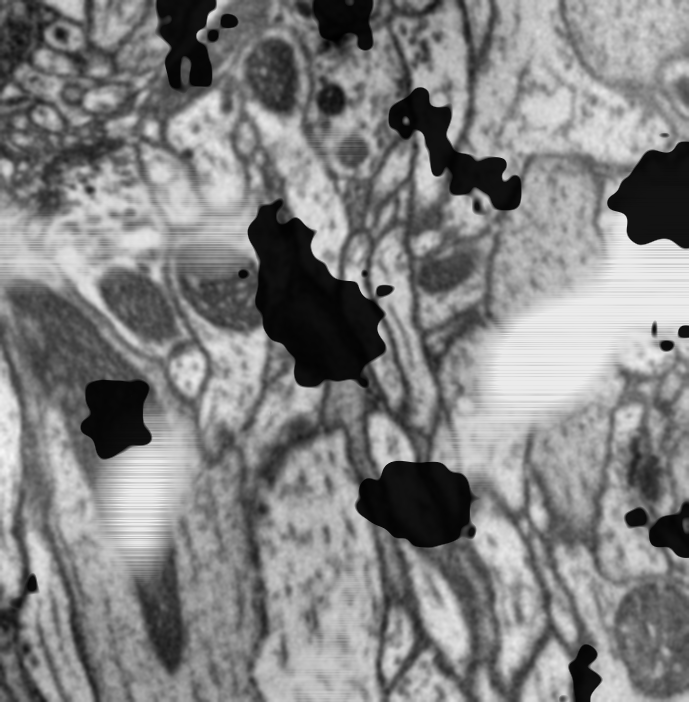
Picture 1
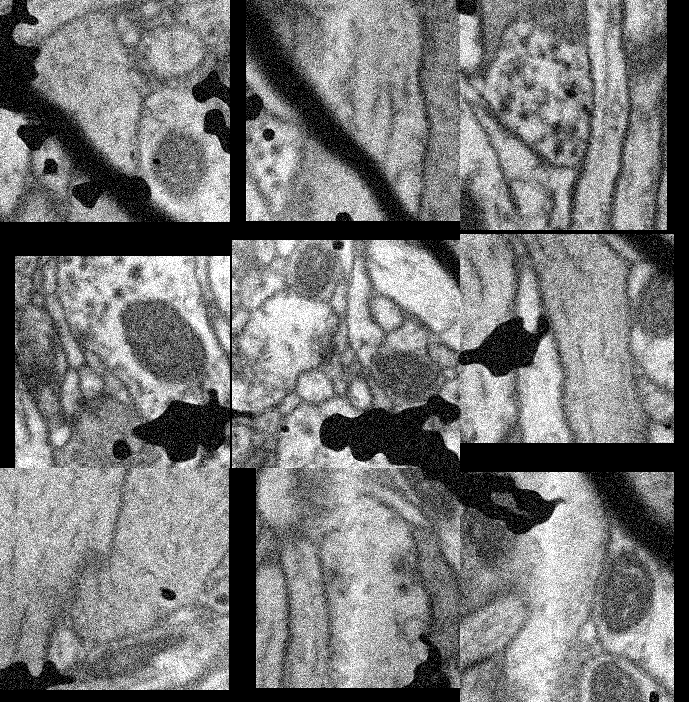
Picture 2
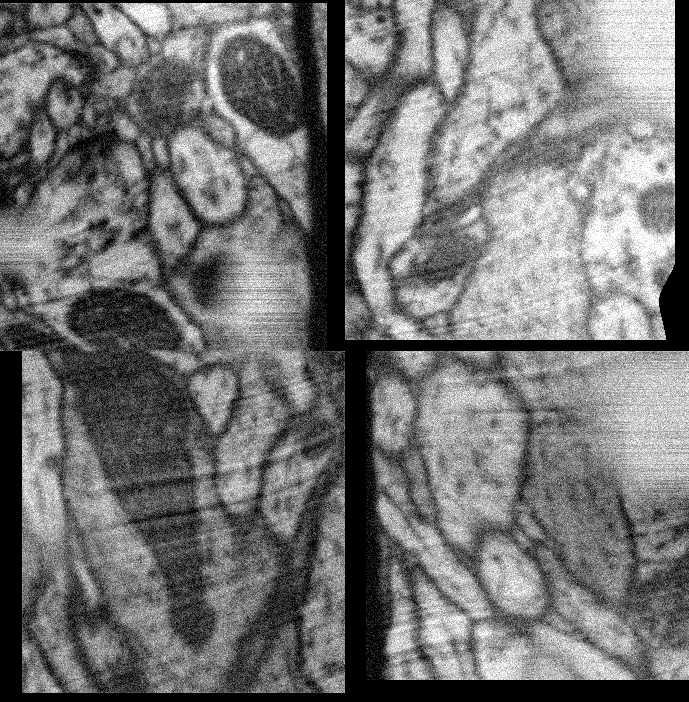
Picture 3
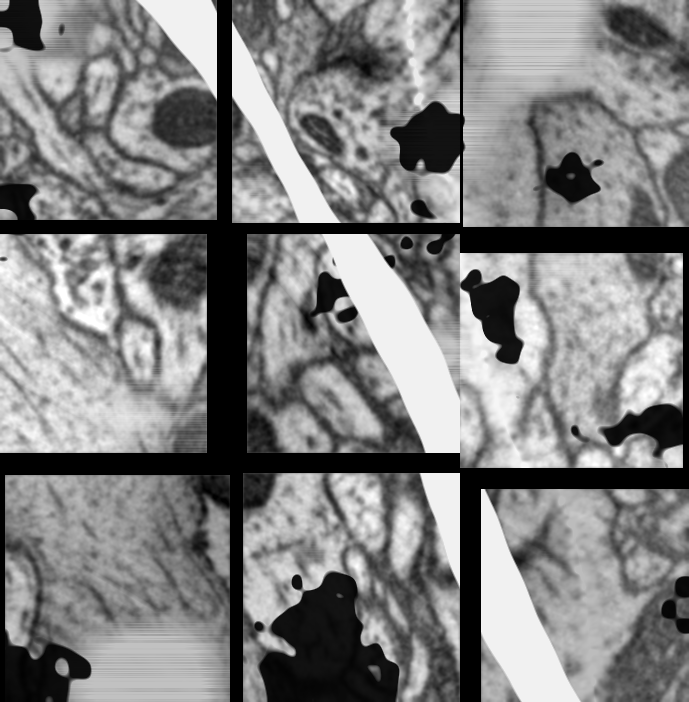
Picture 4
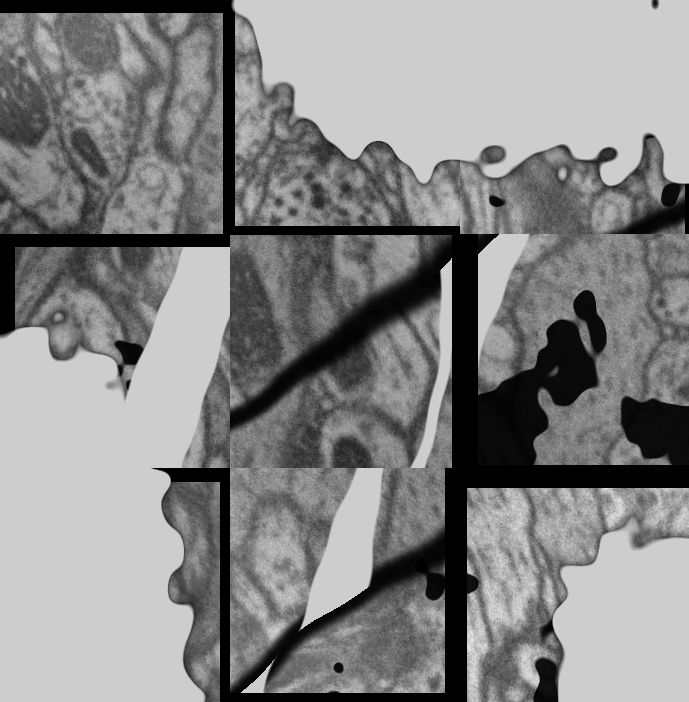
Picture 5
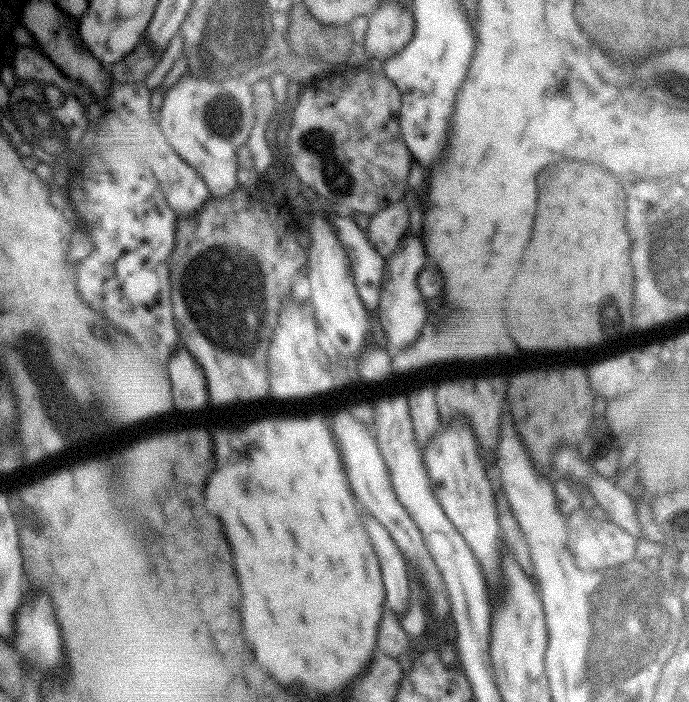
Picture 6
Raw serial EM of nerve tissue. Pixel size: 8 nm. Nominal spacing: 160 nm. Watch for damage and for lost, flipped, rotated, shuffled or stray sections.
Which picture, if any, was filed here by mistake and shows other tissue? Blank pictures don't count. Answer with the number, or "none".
none

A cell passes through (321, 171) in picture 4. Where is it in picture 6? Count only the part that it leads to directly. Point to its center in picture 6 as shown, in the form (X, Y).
(367, 266)

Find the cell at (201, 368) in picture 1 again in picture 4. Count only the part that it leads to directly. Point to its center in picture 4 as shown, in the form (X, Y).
(138, 348)

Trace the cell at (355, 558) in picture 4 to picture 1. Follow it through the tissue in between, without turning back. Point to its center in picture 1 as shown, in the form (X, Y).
(400, 632)

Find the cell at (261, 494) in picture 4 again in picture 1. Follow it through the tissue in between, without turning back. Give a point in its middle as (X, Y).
(319, 657)

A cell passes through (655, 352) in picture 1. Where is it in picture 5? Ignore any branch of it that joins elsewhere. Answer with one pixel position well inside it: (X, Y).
(687, 303)

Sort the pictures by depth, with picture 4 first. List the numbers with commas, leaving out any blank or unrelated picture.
4, 6, 1, 3, 5, 2

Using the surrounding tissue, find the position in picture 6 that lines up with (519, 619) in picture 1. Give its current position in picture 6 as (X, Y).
(503, 600)

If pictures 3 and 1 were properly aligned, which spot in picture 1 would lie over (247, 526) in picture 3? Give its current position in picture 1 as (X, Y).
(215, 531)

